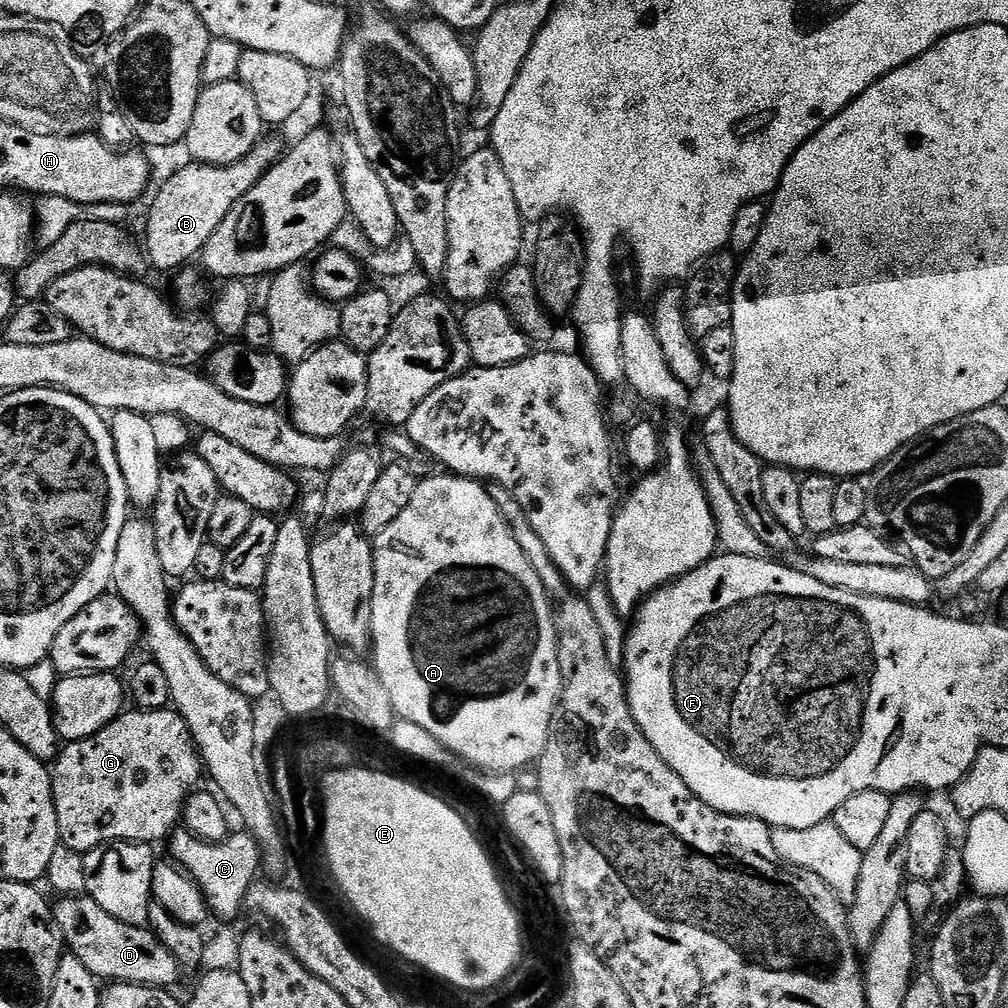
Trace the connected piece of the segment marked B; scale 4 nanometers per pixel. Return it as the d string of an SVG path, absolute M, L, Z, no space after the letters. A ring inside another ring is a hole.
M268 134L260 139L254 146L254 150L250 150L250 154L246 154L246 158L242 158L233 164L197 164L195 162L188 162L185 168L178 169L157 190L156 197L153 198L152 205L148 208L148 225L144 228L142 248L147 255L151 267L156 272L158 270L160 272L173 271L172 273L175 273L177 270L191 265L188 263L195 256L197 259L203 253L206 242L210 242L210 234L214 234L214 230L218 230L218 226L222 226L222 218L226 218L226 214L230 214L230 210L234 210L236 203L247 192L254 190L257 182L280 161L285 151L285 145L280 145L279 138Z

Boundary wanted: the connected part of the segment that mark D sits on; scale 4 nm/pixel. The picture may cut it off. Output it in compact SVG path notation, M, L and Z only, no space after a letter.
M87 894L65 895L57 900L54 904L54 915L63 947L76 956L78 962L82 962L82 966L86 966L86 970L90 970L90 974L94 974L97 980L167 989L179 982L182 965L176 961L174 954L170 954L170 950L166 950L166 946L162 946L155 932L139 924L118 922L114 914L106 914L106 910L102 910L102 906L98 906L98 902L94 902Z

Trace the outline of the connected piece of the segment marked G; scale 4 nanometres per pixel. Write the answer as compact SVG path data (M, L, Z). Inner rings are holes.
M125 710L115 720L111 720L102 730L98 730L98 734L94 734L85 740L73 740L65 743L61 747L59 756L56 757L51 765L50 771L52 774L54 810L58 814L60 843L74 852L86 854L90 850L97 848L99 844L111 844L113 840L135 840L138 844L151 845L155 845L157 843L156 840L167 841L177 825L181 823L184 814L184 803L188 801L189 796L199 785L196 783L200 780L200 772L202 776L202 761L196 742L192 739L186 722L174 710L161 710L159 712Z

